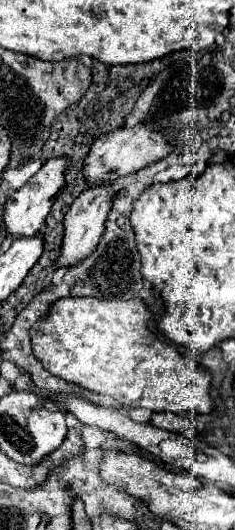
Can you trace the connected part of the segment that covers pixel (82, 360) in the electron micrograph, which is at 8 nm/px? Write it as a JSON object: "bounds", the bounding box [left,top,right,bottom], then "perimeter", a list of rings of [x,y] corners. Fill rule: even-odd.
{"bounds":[31,297,213,413],"perimeter":[[[97,297],[57,299],[57,303],[51,305],[49,313],[31,327],[33,355],[51,375],[81,385],[89,391],[109,395],[125,407],[145,407],[153,413],[157,411],[209,413],[213,409],[213,401],[207,395],[211,385],[209,371],[197,373],[195,367],[191,367],[183,359],[183,355],[173,349],[173,345],[153,335],[149,331],[149,319],[151,311],[141,299],[131,299],[131,301],[97,299]]]}

